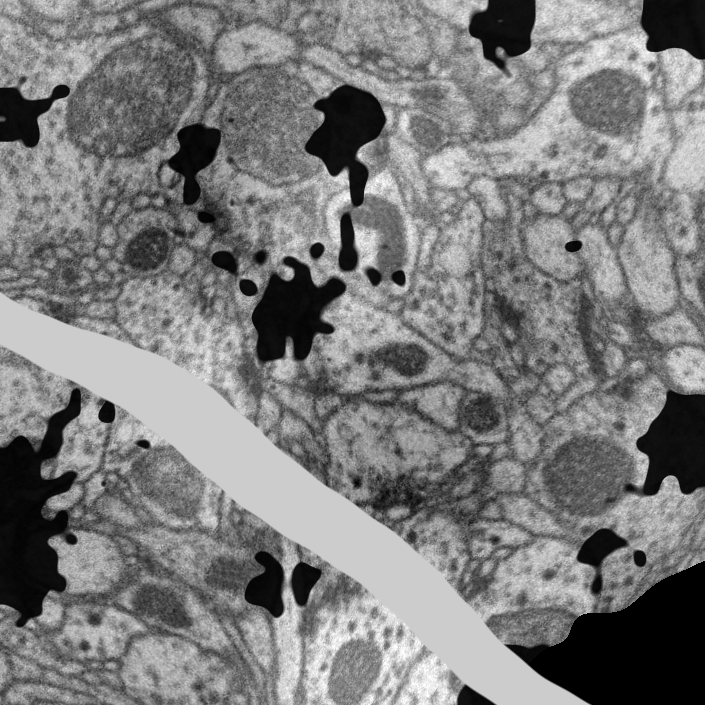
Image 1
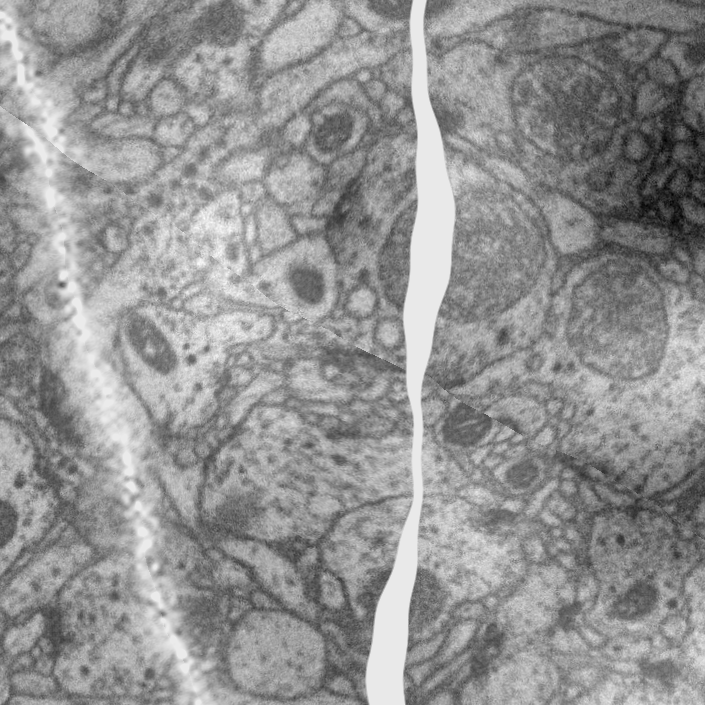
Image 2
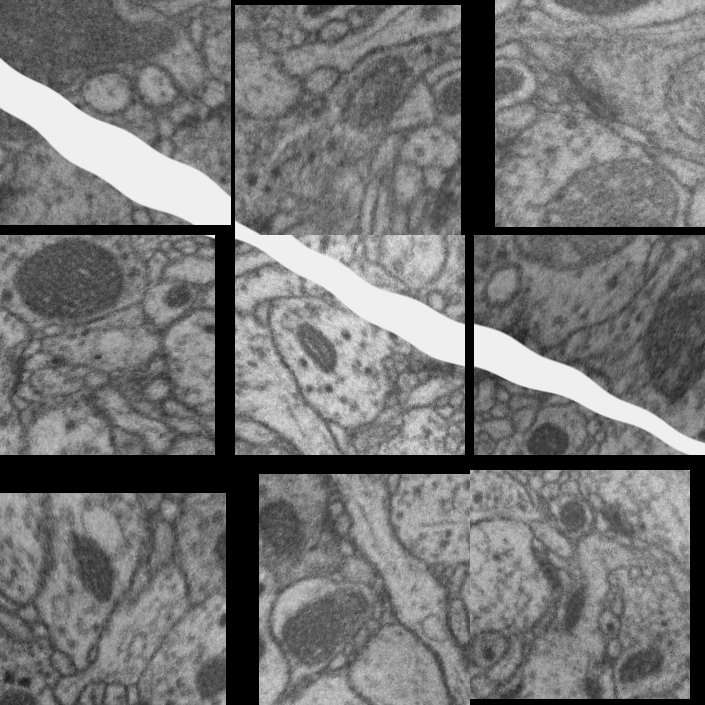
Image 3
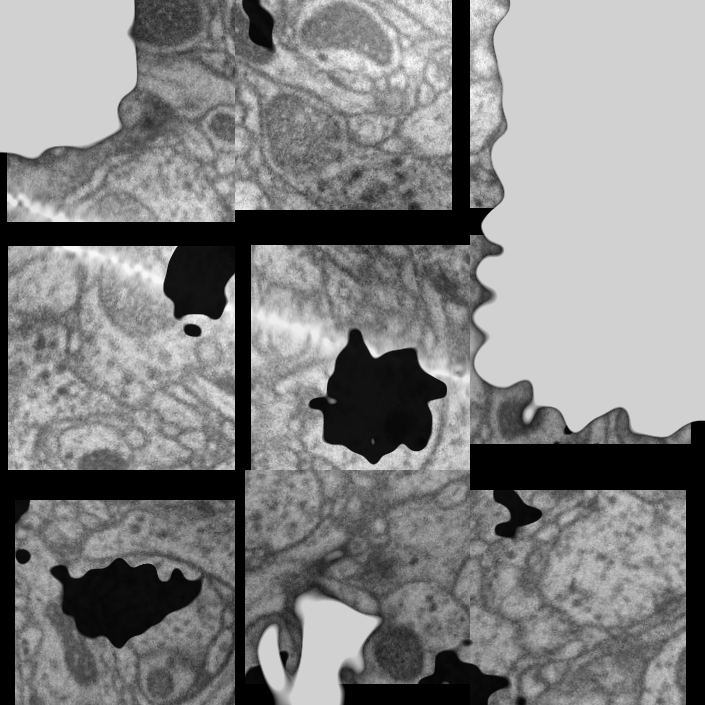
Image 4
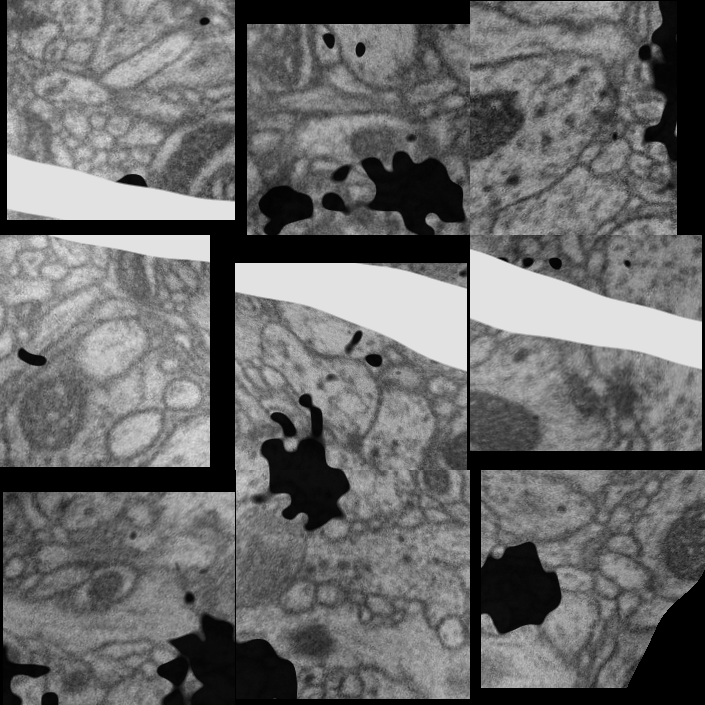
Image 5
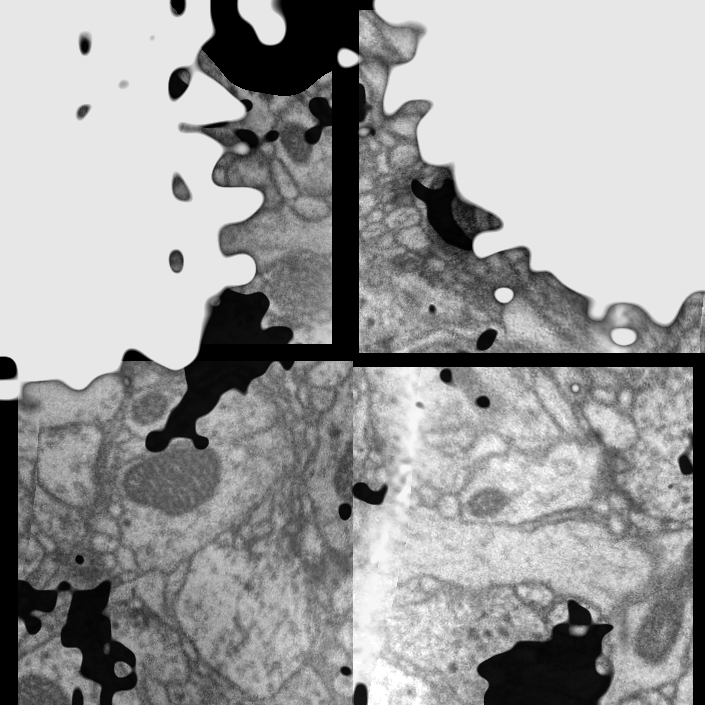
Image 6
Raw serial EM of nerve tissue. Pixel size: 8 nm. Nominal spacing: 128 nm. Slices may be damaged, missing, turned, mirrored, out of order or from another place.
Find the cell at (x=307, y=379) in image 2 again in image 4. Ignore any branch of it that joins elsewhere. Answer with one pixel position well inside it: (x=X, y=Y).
(x=186, y=416)

